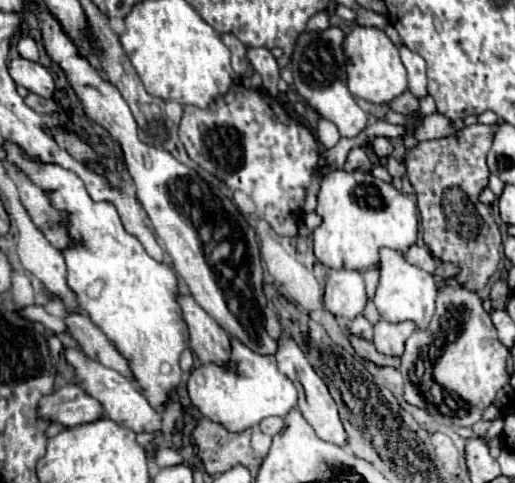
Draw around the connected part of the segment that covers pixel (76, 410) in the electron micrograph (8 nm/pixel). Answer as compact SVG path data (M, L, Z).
M68 383L40 401L40 415L48 421L76 427L102 419L104 407L100 401L90 397L80 385Z

